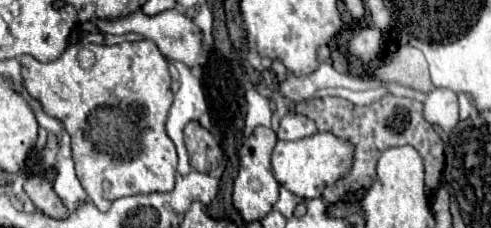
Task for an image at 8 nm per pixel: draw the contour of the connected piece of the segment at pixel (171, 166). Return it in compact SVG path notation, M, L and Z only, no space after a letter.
M140 40L140 42L134 42L134 44L132 44L132 42L122 42L122 44L116 44L116 46L96 46L96 44L92 44L92 52L94 52L94 56L96 56L96 62L94 62L94 66L88 68L88 70L78 64L78 58L76 58L78 50L80 50L80 44L72 44L72 46L66 48L66 52L64 52L58 60L46 62L46 64L44 64L44 62L38 62L38 60L32 58L32 56L22 56L22 58L20 58L20 64L22 64L24 88L28 90L28 94L42 104L42 108L44 108L44 112L46 112L48 116L58 118L58 120L64 124L66 132L70 134L70 138L72 138L72 158L74 158L74 164L76 164L76 176L78 176L82 188L86 190L88 198L104 212L104 210L110 208L112 200L122 198L122 196L144 194L144 192L168 192L168 190L172 190L174 176L176 176L178 156L176 156L176 148L174 148L174 144L172 144L172 140L168 138L166 128L164 128L166 118L168 118L168 108L172 106L172 80L170 80L170 74L168 74L168 62L166 62L166 58L162 56L162 52L158 50L158 46L156 46L152 40Z

